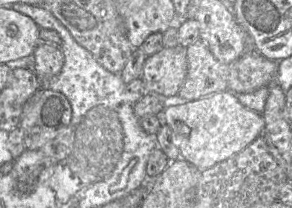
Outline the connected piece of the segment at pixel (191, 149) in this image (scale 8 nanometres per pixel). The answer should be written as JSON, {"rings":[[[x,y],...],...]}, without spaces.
{"rings":[[[229,90],[194,101],[165,100],[161,119],[172,131],[180,159],[186,160],[197,171],[209,169],[238,153],[261,136],[264,128],[262,114],[243,106],[237,95]]]}

